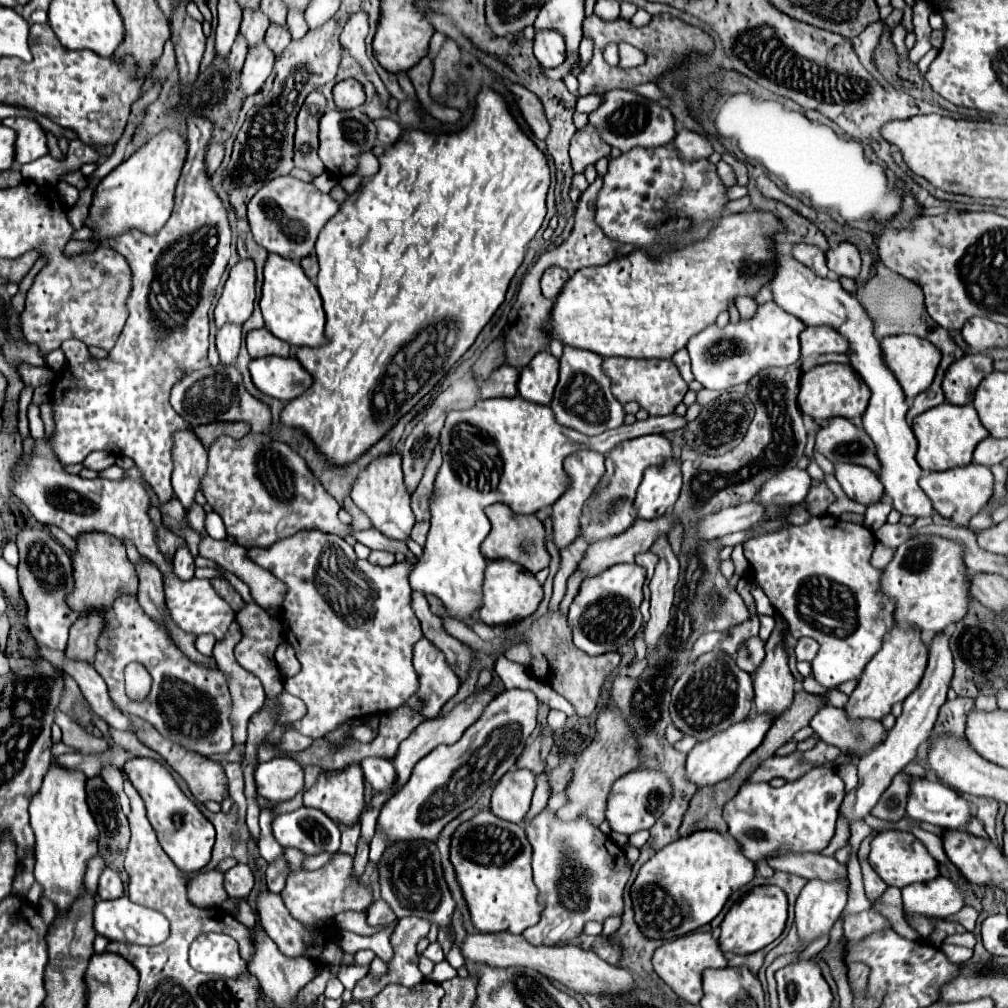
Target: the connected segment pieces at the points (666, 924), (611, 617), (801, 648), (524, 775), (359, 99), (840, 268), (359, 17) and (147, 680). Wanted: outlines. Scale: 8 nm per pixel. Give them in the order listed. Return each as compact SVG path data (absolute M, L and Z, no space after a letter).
M696 831L656 851L638 871L632 903L640 931L650 939L676 939L710 923L728 897L750 883L756 867L742 855L740 845L718 831Z
M636 563L612 565L600 575L586 579L574 597L568 613L568 625L572 629L572 637L578 649L588 655L602 655L610 651L618 651L624 647L642 627L642 587L646 579L646 569Z
M802 637L798 639L798 645L796 645L796 657L798 661L812 661L818 653L818 643L810 637Z
M528 769L508 771L492 793L492 813L512 821L522 823L530 809L532 793L536 787L536 773Z
M344 79L334 85L334 101L338 109L356 109L366 101L364 85L356 79Z
M840 243L838 249L830 249L826 253L826 261L832 273L836 273L838 277L852 277L852 279L856 279L862 265L860 253L852 243Z
M358 11L358 13L354 13L354 15L348 19L348 23L344 25L344 31L342 31L342 35L340 35L340 43L342 43L344 49L350 51L352 57L356 57L356 59L362 63L362 67L366 69L370 81L372 81L372 83L376 85L376 89L378 89L378 95L382 105L387 106L389 94L380 77L376 75L372 63L370 63L368 57L366 57L366 47L364 47L364 37L366 37L366 33L368 33L368 13L366 13L366 11Z
M130 663L126 667L126 695L130 699L144 699L152 685L152 677L140 663Z

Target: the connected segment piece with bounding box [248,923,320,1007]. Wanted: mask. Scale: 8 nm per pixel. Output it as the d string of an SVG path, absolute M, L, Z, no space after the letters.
M256 923L254 927L250 927L252 931L252 945L254 945L254 953L252 953L252 959L248 963L250 967L250 973L256 975L256 979L260 981L260 987L264 989L264 993L278 1005L288 1005L296 993L308 983L312 981L318 973L320 973L320 965L306 959L306 957L300 957L300 959L288 959L286 955L280 953L280 949L276 947L276 943L264 933L264 929Z

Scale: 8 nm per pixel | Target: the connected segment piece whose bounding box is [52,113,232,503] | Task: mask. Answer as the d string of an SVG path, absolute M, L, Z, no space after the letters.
M188 113L188 159L186 159L186 165L182 169L182 177L178 181L178 187L176 187L176 205L174 205L174 211L172 211L172 217L168 219L168 223L156 233L156 235L144 235L142 231L126 231L124 235L120 235L120 239L108 239L108 245L112 249L116 249L120 255L126 257L130 269L132 269L132 293L130 293L130 299L128 299L128 311L130 311L130 317L118 337L118 343L116 347L108 353L106 359L96 359L88 353L86 345L78 339L68 339L62 343L62 351L66 349L66 371L62 371L60 379L54 383L54 391L52 391L52 403L54 403L54 421L56 421L56 433L54 433L54 453L56 457L64 463L64 465L72 465L72 463L82 463L92 451L110 451L112 455L126 455L130 459L134 459L136 467L140 467L140 473L144 475L144 479L152 485L152 489L156 491L160 503L166 503L172 499L172 485L170 485L170 475L172 475L172 433L176 429L186 429L188 423L172 409L172 405L168 403L168 397L170 397L170 389L176 381L180 381L184 375L200 369L206 365L206 355L208 355L208 309L212 305L212 299L214 299L214 291L216 291L216 285L220 283L220 277L228 265L228 259L230 259L230 237L232 237L232 231L230 231L230 219L228 219L228 211L222 203L222 199L218 197L218 193L214 191L212 187L212 181L210 181L210 175L206 171L206 161L204 161L204 155L206 155L206 149L208 149L208 143L212 139L212 123L208 123L208 119L200 117L200 115L192 115Z

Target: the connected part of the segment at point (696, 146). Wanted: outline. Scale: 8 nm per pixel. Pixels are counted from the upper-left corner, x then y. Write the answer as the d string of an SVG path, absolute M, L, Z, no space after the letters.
M682 129L676 139L672 141L672 145L680 151L680 157L686 159L686 161L694 161L694 159L706 159L712 155L712 143L696 133L696 131L690 131L690 129Z

